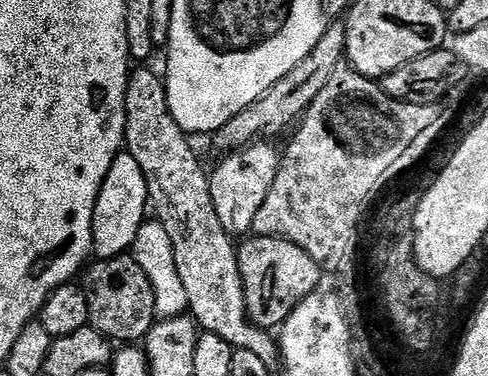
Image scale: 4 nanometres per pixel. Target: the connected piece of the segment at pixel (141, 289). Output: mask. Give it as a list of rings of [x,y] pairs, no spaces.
[[[130,254],[114,256],[110,260],[99,259],[94,263],[89,265],[90,273],[88,268],[85,273],[86,281],[84,281],[90,306],[89,327],[109,336],[114,342],[145,341],[158,316],[157,296],[153,292],[153,284],[148,274]]]

